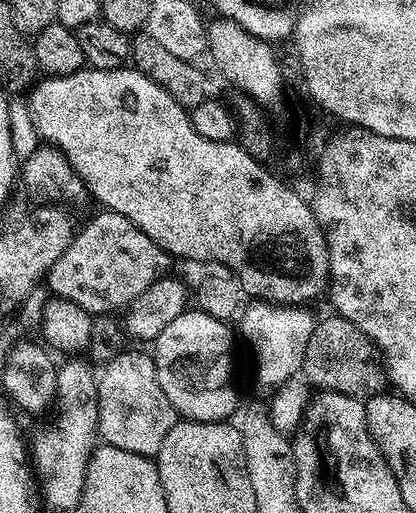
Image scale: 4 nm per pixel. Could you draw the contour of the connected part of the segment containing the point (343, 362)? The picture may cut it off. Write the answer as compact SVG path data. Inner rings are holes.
M334 313L328 315L328 319L320 318L316 322L313 333L309 337L309 345L305 345L302 374L306 382L319 391L336 391L342 395L370 397L380 394L386 388L383 386L386 383L388 386L389 383L389 372L381 348L368 335L361 333L361 329L357 329L357 325L353 325L348 319L342 319Z

